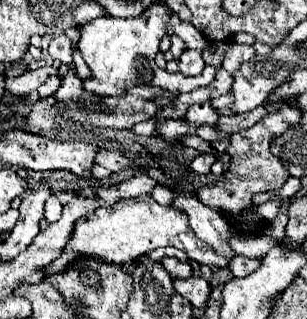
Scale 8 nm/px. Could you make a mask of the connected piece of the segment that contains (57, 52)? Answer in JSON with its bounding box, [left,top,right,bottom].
[49,35,73,67]

